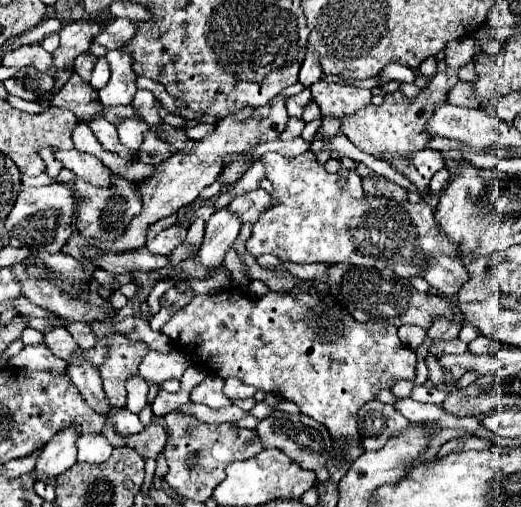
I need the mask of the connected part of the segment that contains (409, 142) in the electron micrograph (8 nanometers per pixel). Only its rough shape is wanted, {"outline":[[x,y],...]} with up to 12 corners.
{"outline":[[471,37],[447,45],[447,69],[405,99],[389,93],[341,117],[365,153],[407,155],[427,145],[427,117],[471,63]]}

